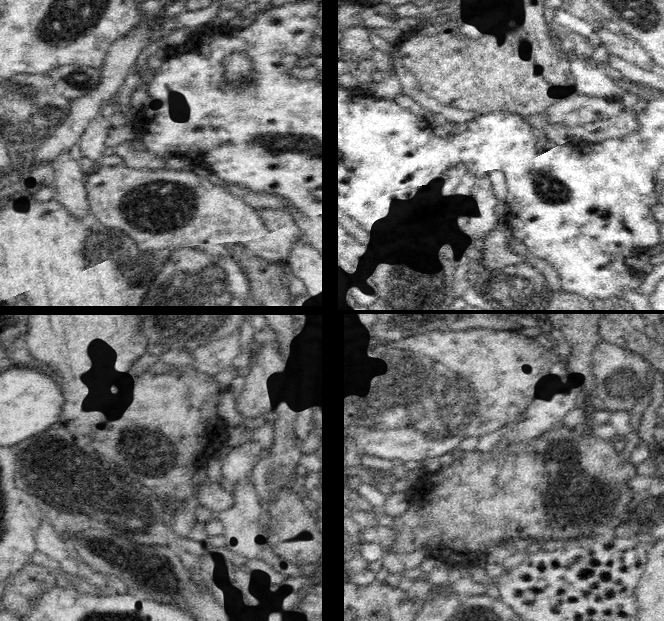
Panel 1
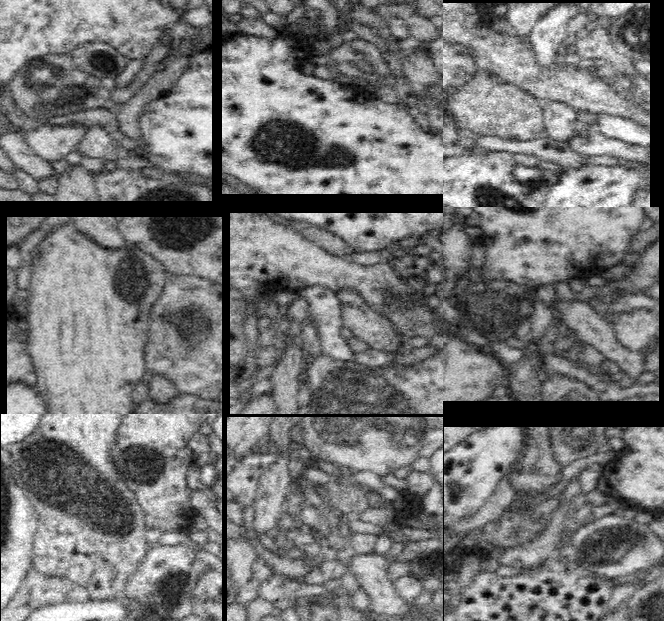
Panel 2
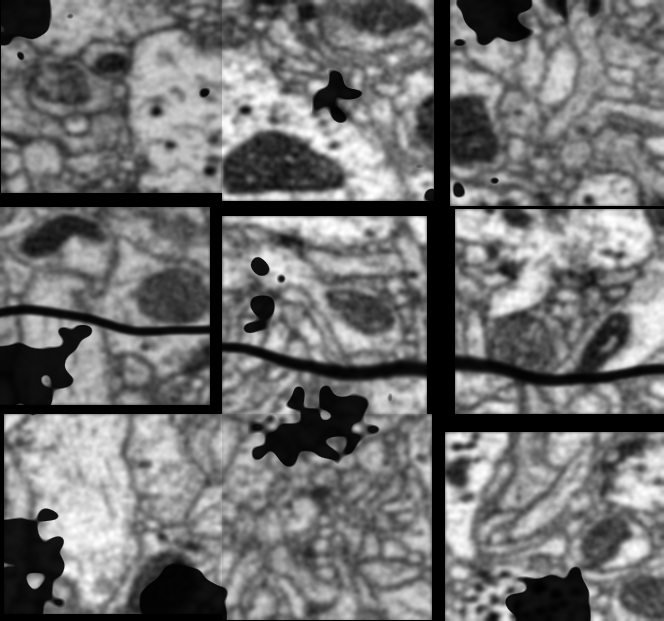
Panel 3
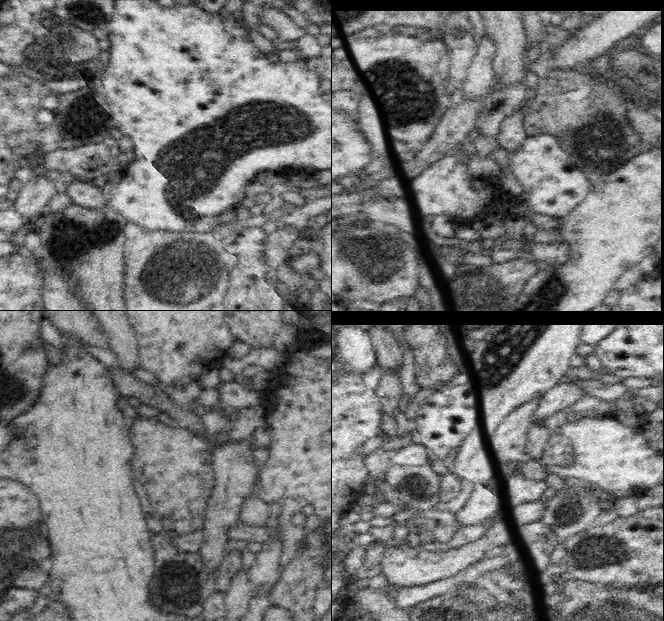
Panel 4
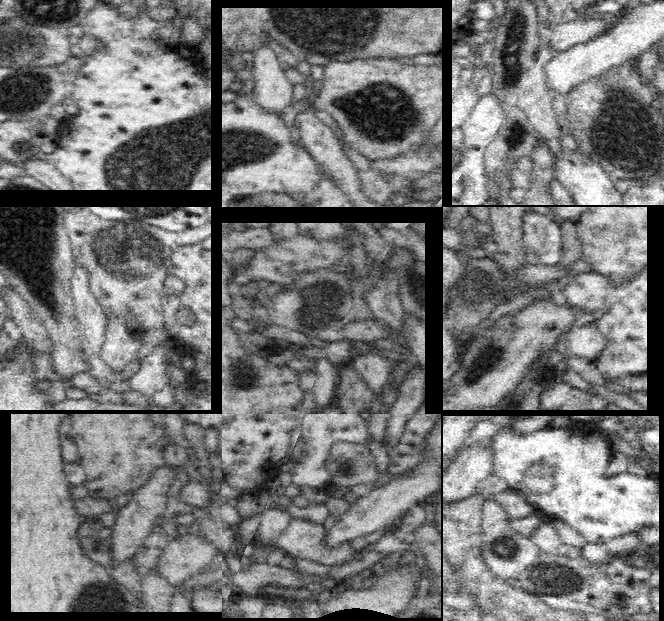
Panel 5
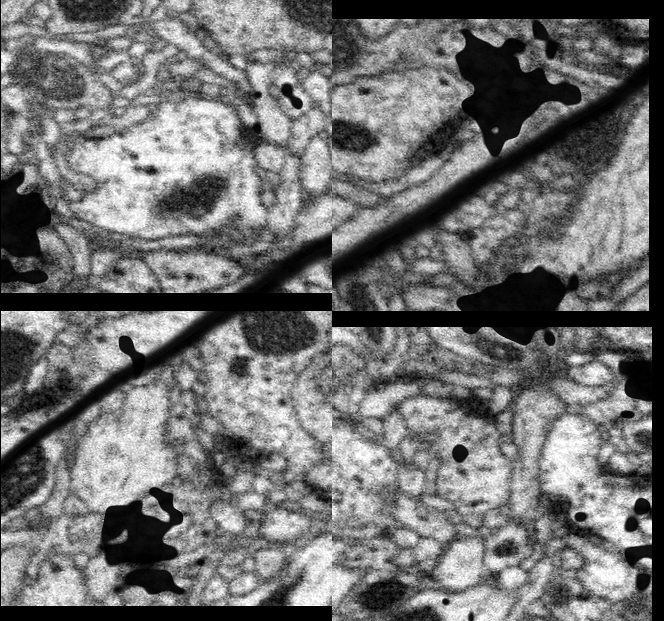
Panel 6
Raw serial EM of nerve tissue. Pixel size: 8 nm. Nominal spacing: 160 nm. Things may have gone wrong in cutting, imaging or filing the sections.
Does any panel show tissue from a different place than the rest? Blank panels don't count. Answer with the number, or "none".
none

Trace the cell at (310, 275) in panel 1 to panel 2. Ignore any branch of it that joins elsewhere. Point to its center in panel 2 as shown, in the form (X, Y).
(325, 313)

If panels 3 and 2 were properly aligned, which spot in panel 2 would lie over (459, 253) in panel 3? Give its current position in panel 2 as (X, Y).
(443, 221)

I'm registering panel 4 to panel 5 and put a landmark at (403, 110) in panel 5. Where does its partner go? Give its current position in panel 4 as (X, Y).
(399, 85)

